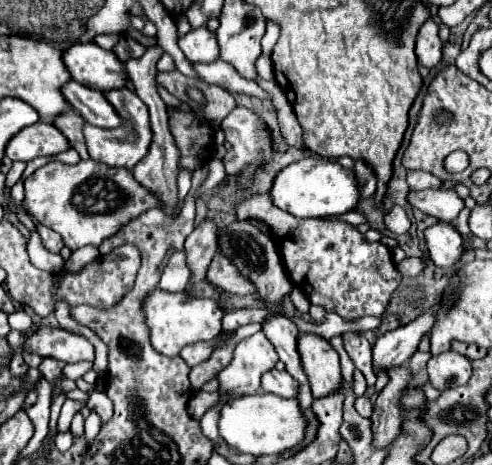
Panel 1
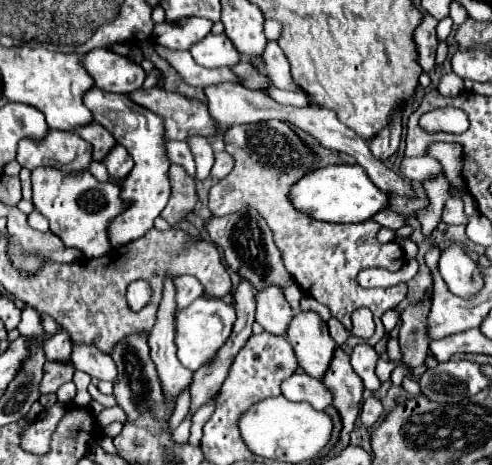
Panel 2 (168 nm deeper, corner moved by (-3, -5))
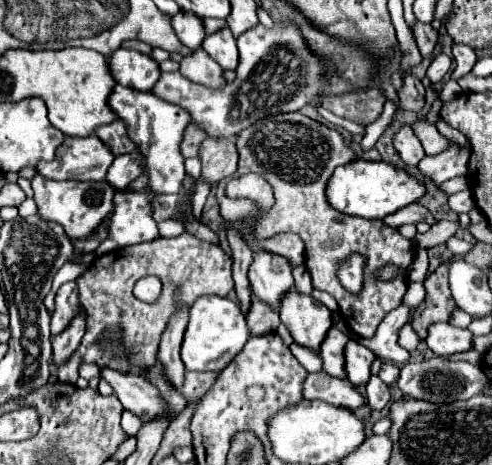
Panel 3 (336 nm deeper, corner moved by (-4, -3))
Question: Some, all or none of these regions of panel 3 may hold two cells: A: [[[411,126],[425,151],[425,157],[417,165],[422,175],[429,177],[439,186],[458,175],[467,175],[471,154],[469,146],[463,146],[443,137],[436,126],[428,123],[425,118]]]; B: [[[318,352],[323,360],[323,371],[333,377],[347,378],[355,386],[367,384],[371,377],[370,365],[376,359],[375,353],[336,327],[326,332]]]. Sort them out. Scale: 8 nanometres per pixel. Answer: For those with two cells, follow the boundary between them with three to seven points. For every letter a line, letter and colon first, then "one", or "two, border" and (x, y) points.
A: two, border (449, 140), (447, 147), (440, 152), (425, 155)
B: two, border (349, 339), (343, 348), (343, 370), (346, 377)

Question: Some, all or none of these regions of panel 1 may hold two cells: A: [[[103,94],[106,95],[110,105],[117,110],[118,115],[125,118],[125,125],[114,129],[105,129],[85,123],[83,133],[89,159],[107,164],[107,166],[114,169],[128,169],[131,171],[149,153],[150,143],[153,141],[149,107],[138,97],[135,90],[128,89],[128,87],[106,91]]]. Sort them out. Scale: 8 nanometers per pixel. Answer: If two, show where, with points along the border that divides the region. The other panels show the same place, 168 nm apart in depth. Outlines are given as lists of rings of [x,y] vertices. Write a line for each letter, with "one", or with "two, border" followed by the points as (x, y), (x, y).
A: one

